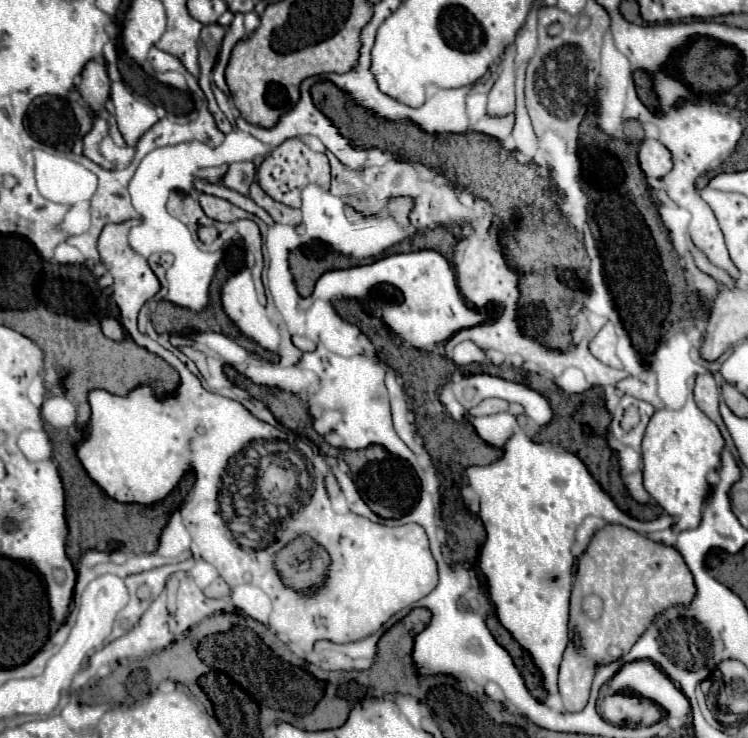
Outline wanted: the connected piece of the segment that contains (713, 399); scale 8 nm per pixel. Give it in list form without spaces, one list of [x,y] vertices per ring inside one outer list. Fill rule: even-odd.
[[[711,372],[697,376],[697,380],[695,380],[695,402],[719,426],[721,434],[729,436],[729,432],[721,420],[719,408],[717,408],[719,406],[719,388],[717,388],[717,382],[715,382]]]

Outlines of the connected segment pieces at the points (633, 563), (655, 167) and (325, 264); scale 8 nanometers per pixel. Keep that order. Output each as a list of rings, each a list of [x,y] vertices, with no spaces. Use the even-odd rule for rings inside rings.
[[[607,524],[593,536],[587,552],[579,558],[575,586],[577,596],[581,592],[581,598],[589,594],[599,596],[601,612],[595,620],[591,620],[591,616],[585,616],[581,604],[571,610],[571,640],[559,668],[559,694],[567,712],[579,712],[585,708],[597,668],[613,662],[611,648],[627,654],[659,612],[673,604],[689,604],[695,596],[693,576],[673,546],[657,544],[647,536],[619,524]]]
[[[643,140],[641,146],[639,146],[637,156],[639,156],[641,172],[647,178],[651,178],[651,176],[653,178],[661,178],[673,168],[671,152],[657,140]]]
[[[295,250],[289,254],[289,268],[297,284],[297,292],[301,296],[309,296],[313,292],[313,284],[323,272],[335,270],[335,268],[347,268],[347,256],[333,254],[321,260],[309,260],[301,250]]]

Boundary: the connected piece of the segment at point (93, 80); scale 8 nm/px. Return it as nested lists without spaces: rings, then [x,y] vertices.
[[[91,60],[81,74],[79,92],[81,92],[81,98],[87,102],[93,116],[99,116],[99,112],[103,110],[109,98],[109,86],[111,82],[107,76],[107,66],[99,60]]]

